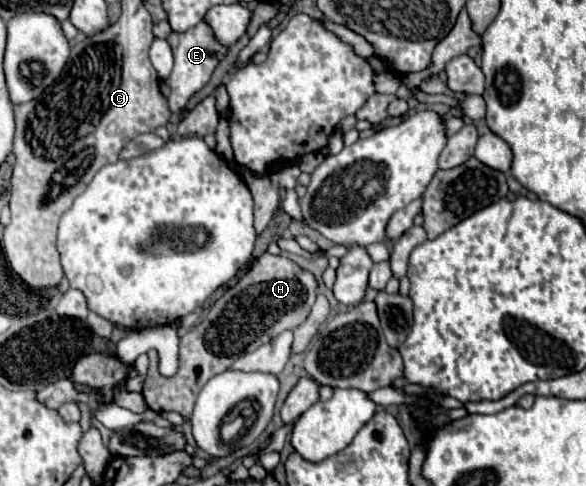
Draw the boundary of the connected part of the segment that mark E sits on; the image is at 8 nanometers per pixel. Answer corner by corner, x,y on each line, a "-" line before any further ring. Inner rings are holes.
201,21
199,25
187,29
187,33
175,33
173,31
167,37
167,43
171,45
173,57
175,57
175,67
173,67
173,71
171,71
169,79
167,79
167,83
171,87
171,93
169,93
167,99
169,99
169,109
173,113
179,113
179,111
185,109
191,95
207,85
207,81
211,79
211,73
215,71
219,61
227,55
227,47
221,45
215,39
215,33
211,33
211,27
205,21

